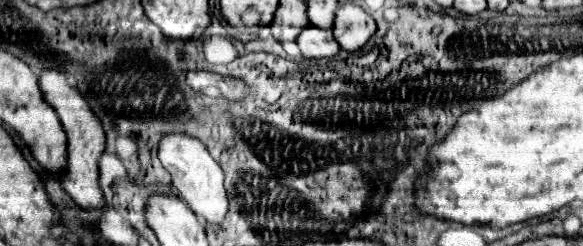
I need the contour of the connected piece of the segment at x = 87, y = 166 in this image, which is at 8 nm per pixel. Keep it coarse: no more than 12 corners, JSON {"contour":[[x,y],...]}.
{"contour":[[44,69],[40,89],[60,117],[68,167],[62,189],[100,211],[104,127],[62,71]]}

